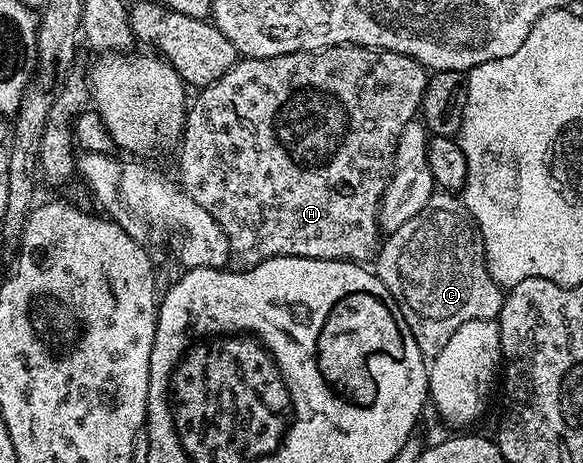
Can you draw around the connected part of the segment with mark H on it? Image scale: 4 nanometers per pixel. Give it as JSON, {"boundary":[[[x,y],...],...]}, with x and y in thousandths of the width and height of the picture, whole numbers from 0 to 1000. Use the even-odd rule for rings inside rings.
{"boundary":[[[573,97],[568,106],[552,106],[533,114],[492,114],[491,119],[470,119],[468,123],[429,123],[407,130],[405,138],[391,149],[388,162],[381,162],[364,184],[348,186],[336,210],[336,220],[328,220],[316,255],[316,285],[307,307],[309,322],[309,391],[316,419],[340,447],[346,447],[374,482],[374,490],[384,501],[391,518],[391,536],[400,549],[427,546],[432,559],[455,555],[544,555],[554,564],[607,564],[631,568],[643,557],[655,527],[655,497],[652,492],[652,432],[659,419],[659,406],[666,402],[666,384],[672,380],[672,341],[679,335],[683,292],[690,292],[690,274],[703,266],[715,251],[720,216],[727,212],[727,199],[734,186],[736,151],[707,123],[688,114],[678,114],[667,106],[630,106],[619,97]]]}

